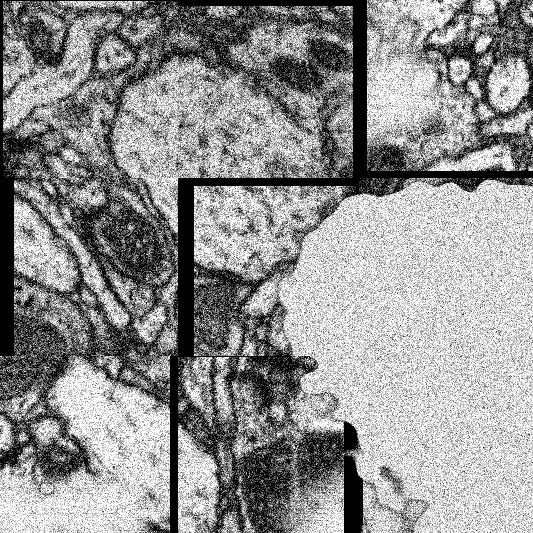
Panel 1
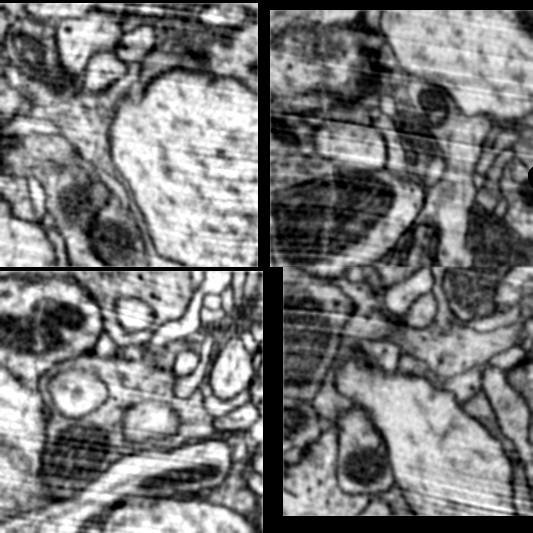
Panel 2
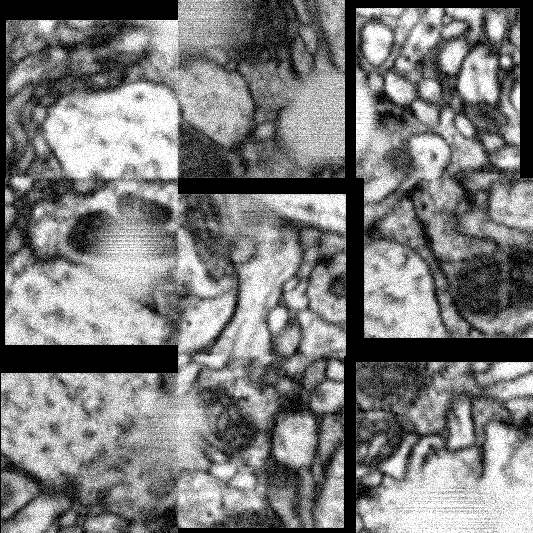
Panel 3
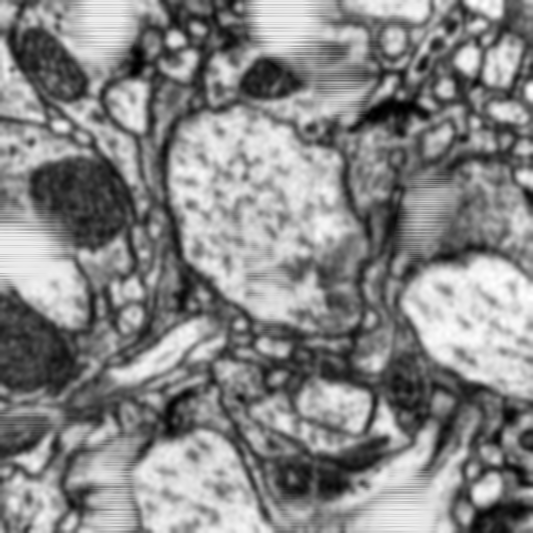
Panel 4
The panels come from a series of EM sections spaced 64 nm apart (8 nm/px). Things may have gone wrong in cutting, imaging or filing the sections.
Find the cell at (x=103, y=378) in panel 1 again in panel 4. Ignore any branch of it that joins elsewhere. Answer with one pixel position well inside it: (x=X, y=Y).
(x=199, y=494)

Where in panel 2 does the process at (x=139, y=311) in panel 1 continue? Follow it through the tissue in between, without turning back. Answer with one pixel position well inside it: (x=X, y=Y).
(x=74, y=195)

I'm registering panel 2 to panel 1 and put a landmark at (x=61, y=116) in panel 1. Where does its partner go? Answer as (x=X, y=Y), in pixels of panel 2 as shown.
(x=51, y=117)

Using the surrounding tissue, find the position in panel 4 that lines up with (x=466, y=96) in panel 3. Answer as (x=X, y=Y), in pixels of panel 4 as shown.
(x=484, y=90)

